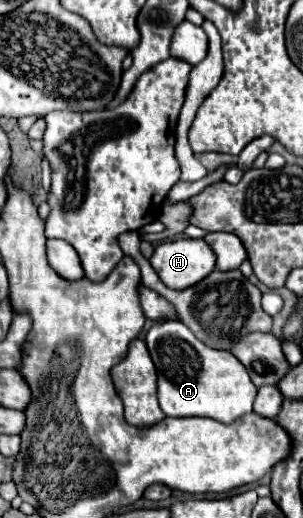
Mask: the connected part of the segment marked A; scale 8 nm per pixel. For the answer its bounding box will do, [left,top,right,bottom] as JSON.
[146,322,258,424]

